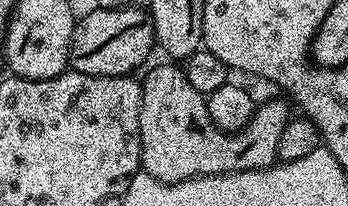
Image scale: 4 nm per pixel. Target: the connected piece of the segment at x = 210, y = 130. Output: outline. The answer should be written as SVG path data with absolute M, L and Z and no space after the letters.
M166 63L170 65L158 65L146 78L141 78L140 84L142 86L142 102L140 103L140 139L142 140L142 164L140 166L141 172L152 175L156 179L160 179L169 185L175 185L181 181L187 181L193 177L211 177L212 175L224 175L225 173L243 173L244 171L252 171L253 169L268 169L271 165L278 161L278 148L280 147L280 135L284 135L284 127L287 121L291 120L292 112L291 106L285 105L282 101L266 101L257 106L254 110L254 117L246 124L246 127L239 131L239 133L225 133L223 129L218 129L216 123L212 123L212 119L208 115L208 107L206 106L206 98L200 92L196 91L196 87L192 87L192 83L188 83L186 78L185 68L176 66L174 63Z

